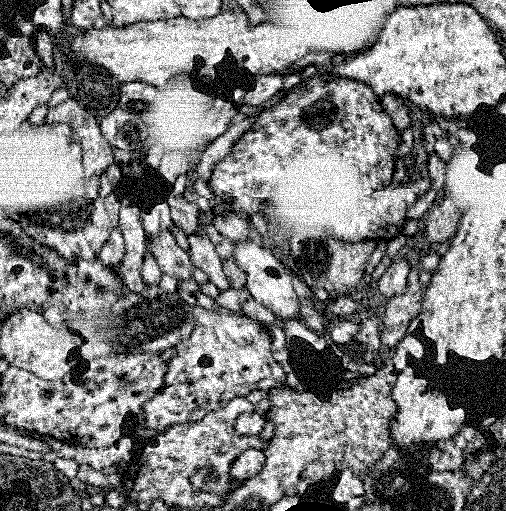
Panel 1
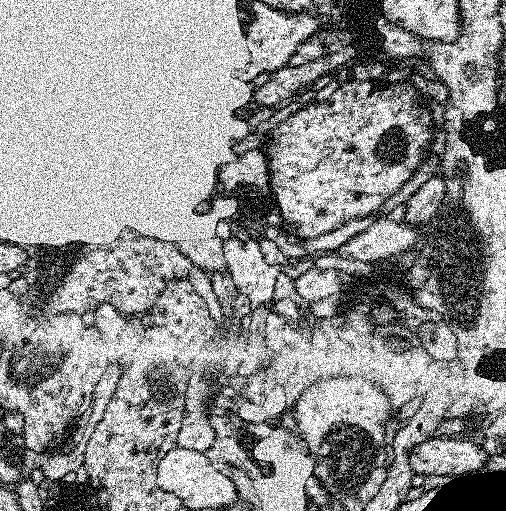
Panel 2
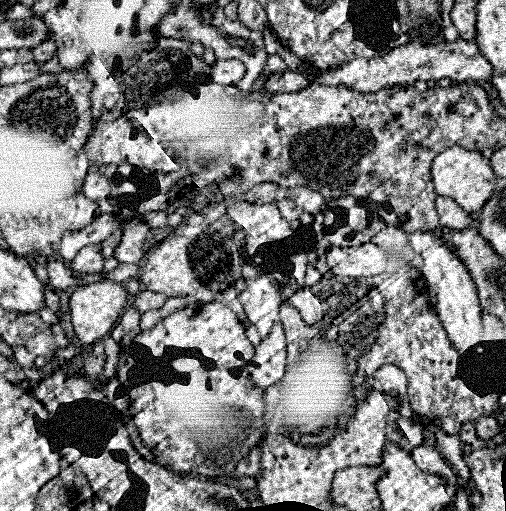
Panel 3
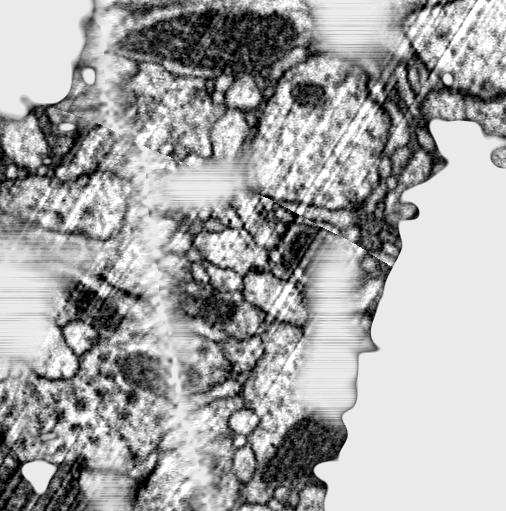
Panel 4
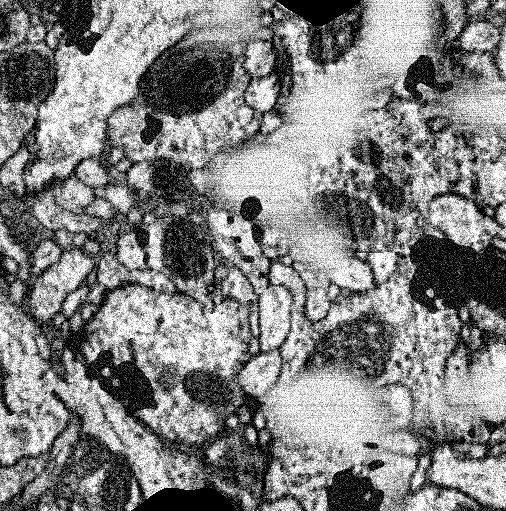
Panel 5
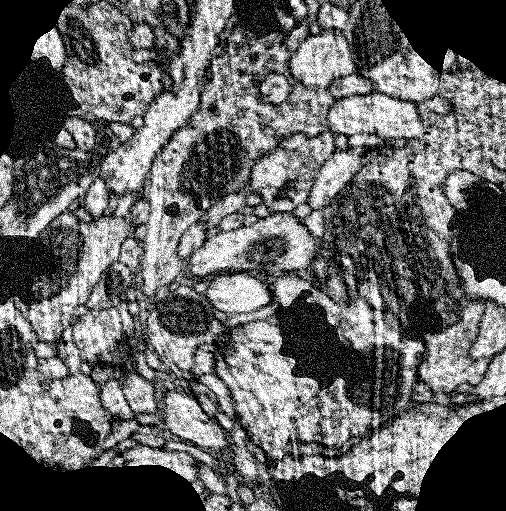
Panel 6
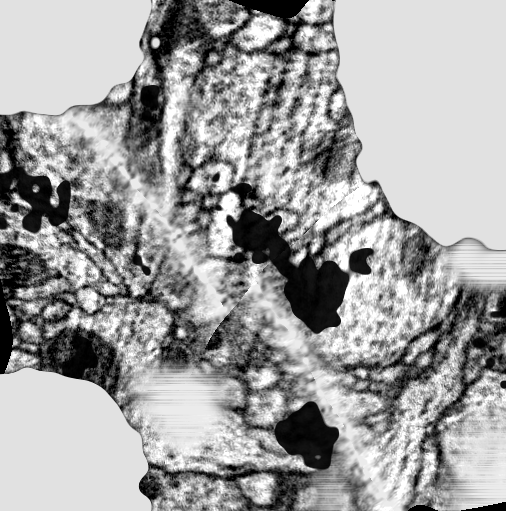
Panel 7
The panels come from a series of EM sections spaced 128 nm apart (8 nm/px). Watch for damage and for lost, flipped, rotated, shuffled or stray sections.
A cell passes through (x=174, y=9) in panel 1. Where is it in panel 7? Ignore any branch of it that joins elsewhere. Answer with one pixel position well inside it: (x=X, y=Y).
(x=269, y=113)

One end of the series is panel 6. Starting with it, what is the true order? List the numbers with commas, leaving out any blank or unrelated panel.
6, 3, 5, 7, 4, 2, 1

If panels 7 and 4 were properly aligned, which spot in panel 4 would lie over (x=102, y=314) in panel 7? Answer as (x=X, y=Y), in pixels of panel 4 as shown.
(x=271, y=411)

